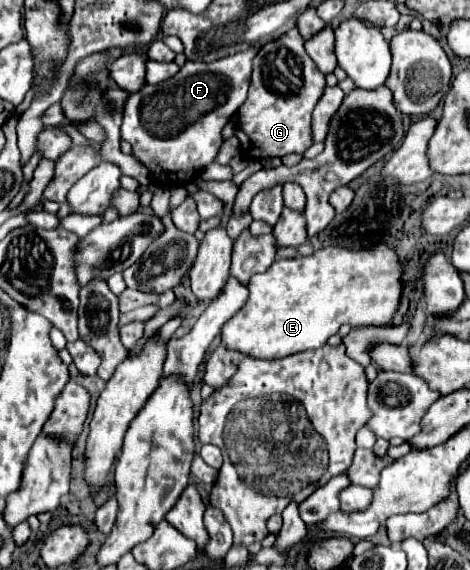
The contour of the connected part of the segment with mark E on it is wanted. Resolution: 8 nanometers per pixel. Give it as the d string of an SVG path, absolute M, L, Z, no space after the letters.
M378 245L370 251L348 251L348 249L332 249L324 247L310 257L296 259L276 259L264 273L256 273L250 277L248 289L250 299L236 317L232 317L224 329L220 343L238 351L246 357L254 359L282 359L300 351L320 349L326 345L328 337L336 335L340 325L348 323L350 327L368 327L368 325L386 325L392 321L398 303L400 303L400 283L402 265L396 259L396 253L386 245Z

